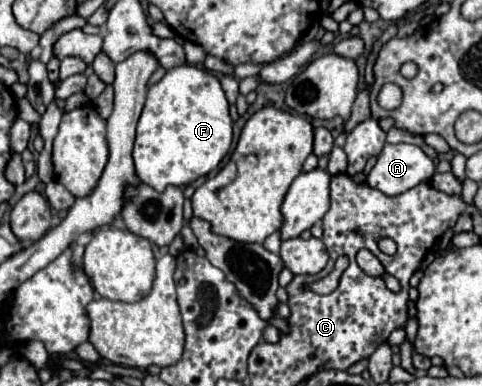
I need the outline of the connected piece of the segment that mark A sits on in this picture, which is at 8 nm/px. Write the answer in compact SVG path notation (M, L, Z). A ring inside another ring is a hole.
M385 143L375 167L367 175L367 185L393 197L407 189L429 181L435 173L435 163L417 145Z

